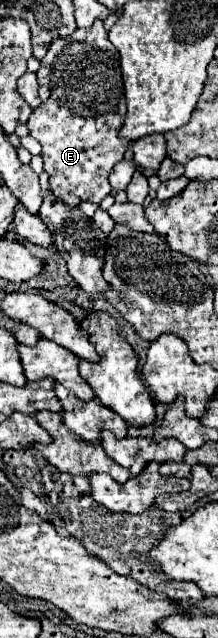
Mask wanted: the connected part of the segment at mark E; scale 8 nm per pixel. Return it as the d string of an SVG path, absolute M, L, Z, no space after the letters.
M96 20L88 30L54 40L36 76L42 104L32 112L28 130L42 144L50 188L68 206L78 206L80 200L100 204L112 190L108 182L112 166L124 158L130 146L126 138L118 136L126 114L120 56L108 40L102 20Z

